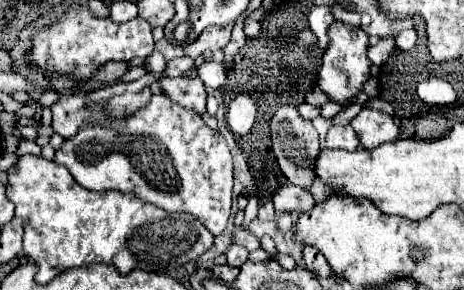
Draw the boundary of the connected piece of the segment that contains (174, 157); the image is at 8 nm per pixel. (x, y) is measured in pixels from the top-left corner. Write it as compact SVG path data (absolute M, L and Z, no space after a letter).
M166 94L152 96L150 104L126 122L112 120L108 126L82 124L82 130L56 150L54 162L66 166L74 180L86 190L130 192L166 212L192 214L202 220L212 236L218 236L228 224L232 210L232 156L228 144L218 130L208 128L200 116L180 108Z

